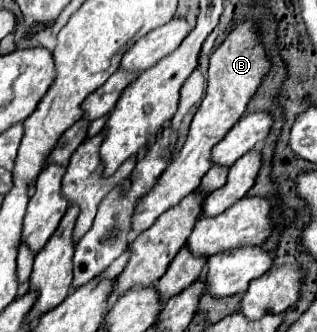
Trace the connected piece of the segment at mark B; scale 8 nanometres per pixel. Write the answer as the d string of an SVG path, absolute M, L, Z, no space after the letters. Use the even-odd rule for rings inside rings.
M244 22L244 24L236 26L236 30L232 30L228 34L228 38L214 50L214 54L210 56L206 96L204 96L198 112L192 118L188 138L186 138L184 146L180 148L180 152L172 158L170 166L160 174L160 180L150 188L148 194L144 194L136 202L134 214L132 214L132 226L130 226L132 232L140 234L142 230L146 230L148 226L152 226L156 222L156 218L162 212L180 204L180 200L184 200L188 194L192 194L198 188L200 178L212 166L210 164L212 146L220 138L224 138L226 132L242 118L246 104L254 96L254 92L260 86L268 68L270 68L270 62L264 54L264 48L260 46L260 42L256 38L256 30L254 30L252 22Z

